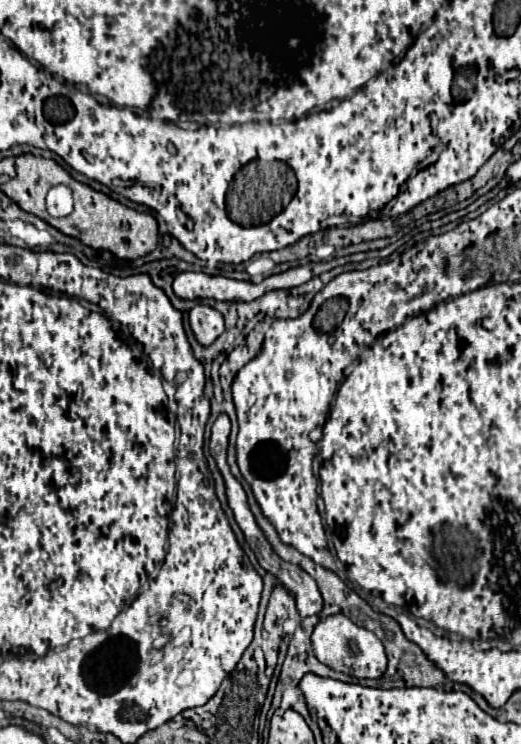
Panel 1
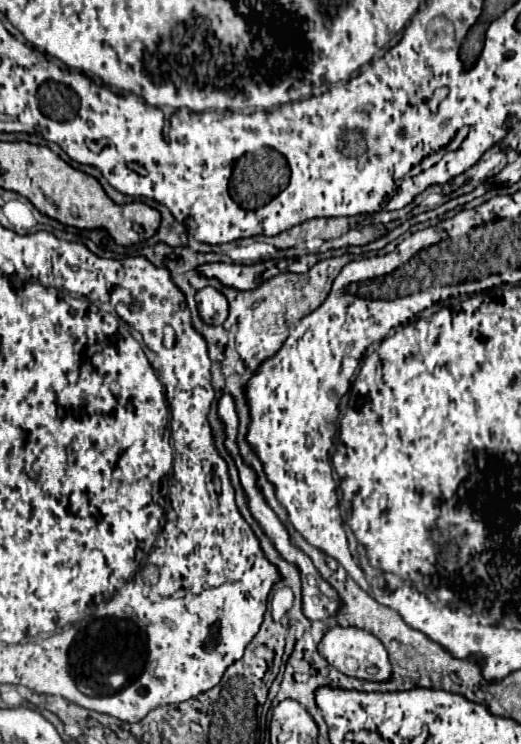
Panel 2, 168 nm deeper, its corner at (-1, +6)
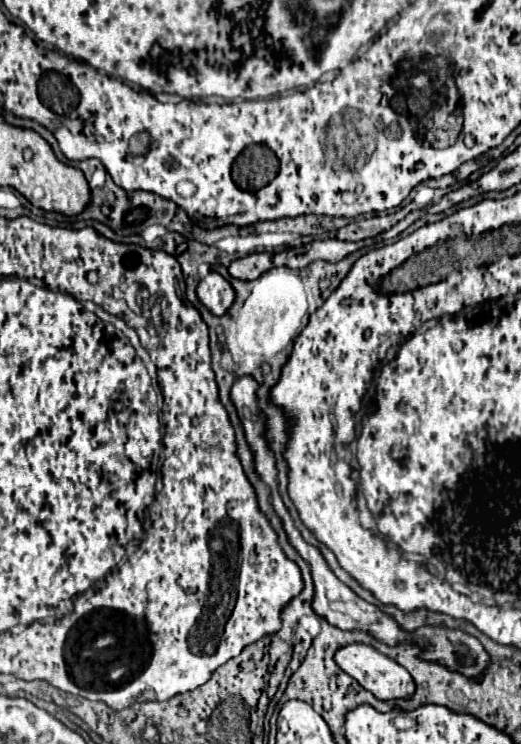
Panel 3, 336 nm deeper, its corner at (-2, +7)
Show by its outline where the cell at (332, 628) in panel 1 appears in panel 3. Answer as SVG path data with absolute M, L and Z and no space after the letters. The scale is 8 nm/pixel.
M348 643L340 649L336 649L334 661L344 673L354 677L364 689L372 691L378 699L398 699L398 697L410 697L414 693L414 681L412 681L410 673L402 665L392 661L388 655L374 649L372 645Z

